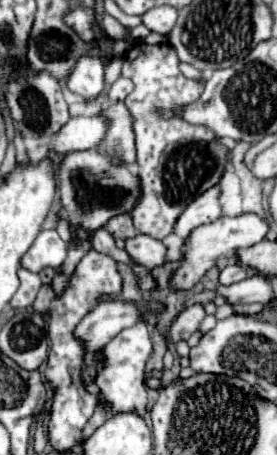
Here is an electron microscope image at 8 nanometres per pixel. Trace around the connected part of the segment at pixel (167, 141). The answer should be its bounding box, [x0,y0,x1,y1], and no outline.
[122,44,228,240]

